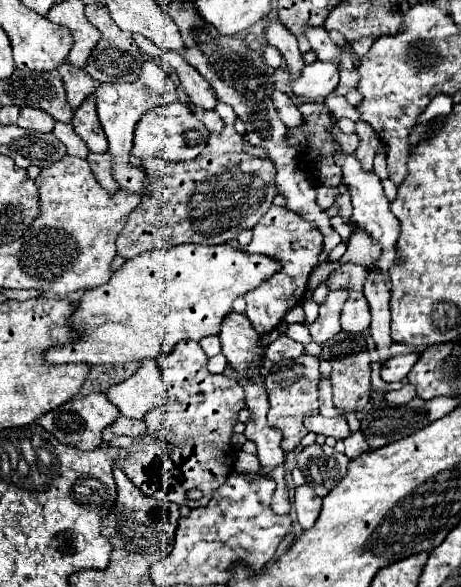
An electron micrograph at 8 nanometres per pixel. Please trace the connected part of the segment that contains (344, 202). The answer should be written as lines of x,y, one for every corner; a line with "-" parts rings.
339,185
339,189
341,189
341,193
339,193
335,205
339,205
339,207
341,207
341,215
343,215
345,219
349,219
349,215
351,215
351,199
349,199
349,195
347,195
345,185

